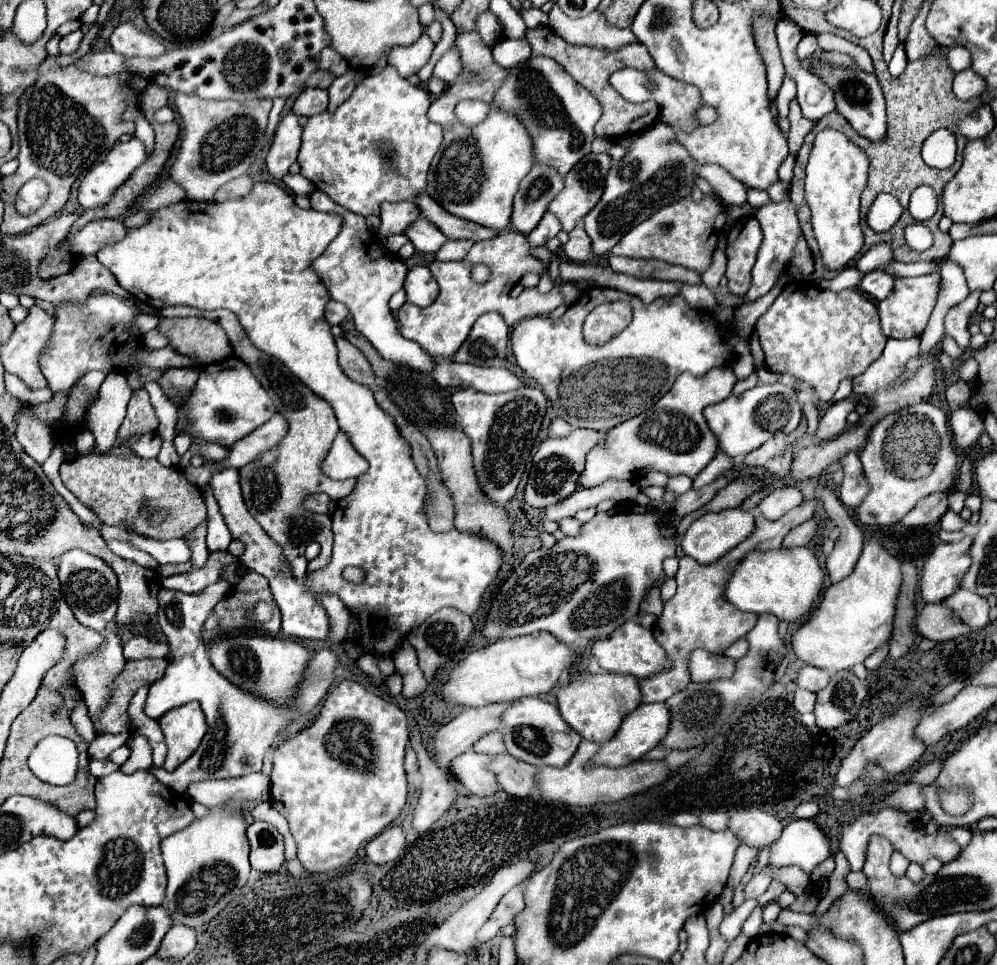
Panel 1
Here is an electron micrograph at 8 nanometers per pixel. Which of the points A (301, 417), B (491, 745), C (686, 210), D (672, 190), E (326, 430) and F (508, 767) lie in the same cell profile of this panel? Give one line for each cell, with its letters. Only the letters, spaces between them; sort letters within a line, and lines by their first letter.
A E
B
C
D
F

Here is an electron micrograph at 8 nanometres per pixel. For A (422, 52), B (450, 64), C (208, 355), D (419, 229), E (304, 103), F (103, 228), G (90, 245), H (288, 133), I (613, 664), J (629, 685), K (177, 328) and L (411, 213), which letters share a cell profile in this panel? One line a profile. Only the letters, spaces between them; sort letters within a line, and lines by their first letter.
A
B
C K
D
E
F G
H
I
J
L

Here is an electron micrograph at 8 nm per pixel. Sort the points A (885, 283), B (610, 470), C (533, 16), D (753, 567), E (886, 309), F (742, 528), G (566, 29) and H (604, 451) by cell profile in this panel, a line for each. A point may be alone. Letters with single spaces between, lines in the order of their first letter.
A
B H
C
D
E
F
G

